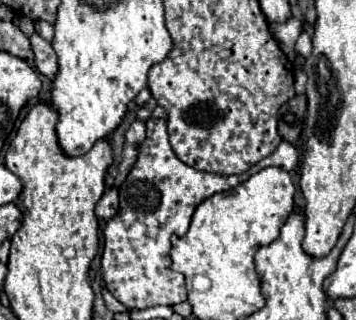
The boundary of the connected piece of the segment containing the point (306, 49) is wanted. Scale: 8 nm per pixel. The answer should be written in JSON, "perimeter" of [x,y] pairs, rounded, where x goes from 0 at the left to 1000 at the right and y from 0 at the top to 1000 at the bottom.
{"perimeter":[[[846,97],[840,122],[834,122],[834,141],[829,141],[829,166],[851,172],[851,178],[868,178],[868,172],[874,172],[874,116],[868,116],[857,97]]]}

